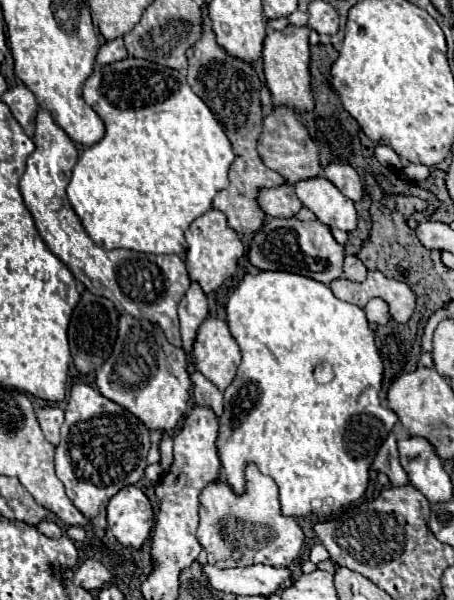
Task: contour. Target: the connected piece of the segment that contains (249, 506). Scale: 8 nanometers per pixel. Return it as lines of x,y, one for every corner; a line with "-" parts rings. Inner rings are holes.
249,465
247,473
247,493
237,495
227,483
217,479
207,485
201,493
201,523
197,529
197,539
207,549
207,561
213,567
249,567
255,563
265,563
273,567
289,567
301,551
303,531
299,523
291,517
281,515
277,485
273,479
259,473
257,467

